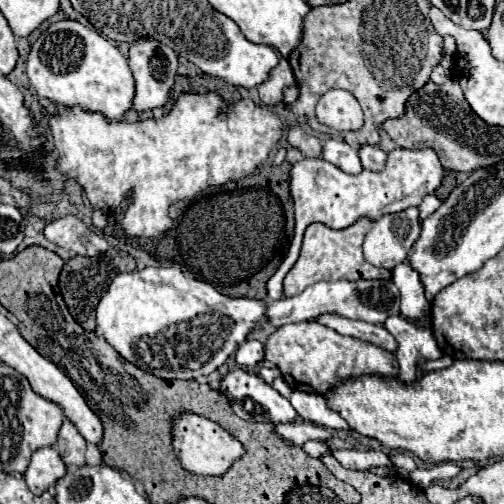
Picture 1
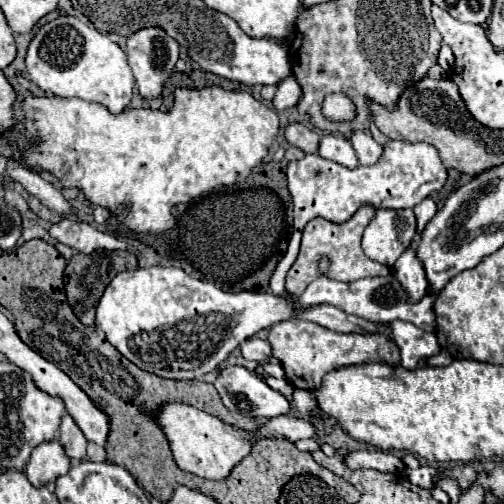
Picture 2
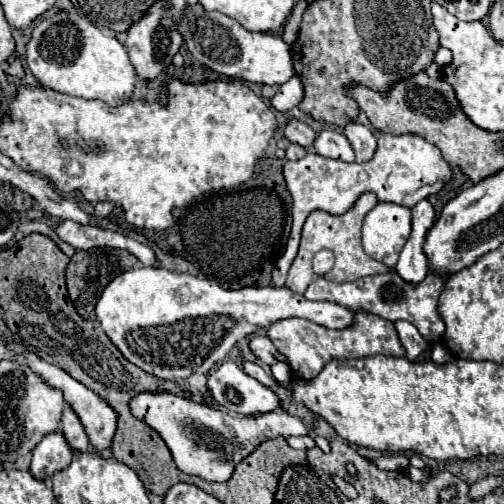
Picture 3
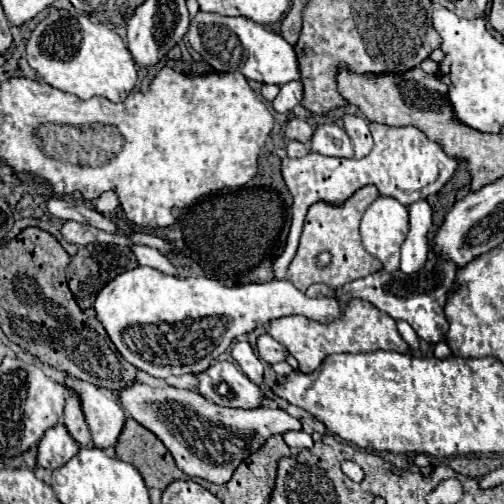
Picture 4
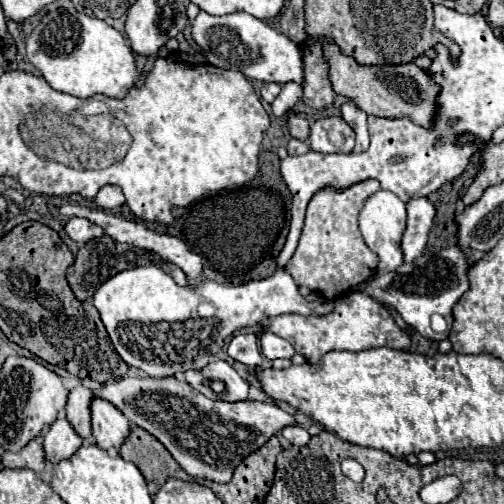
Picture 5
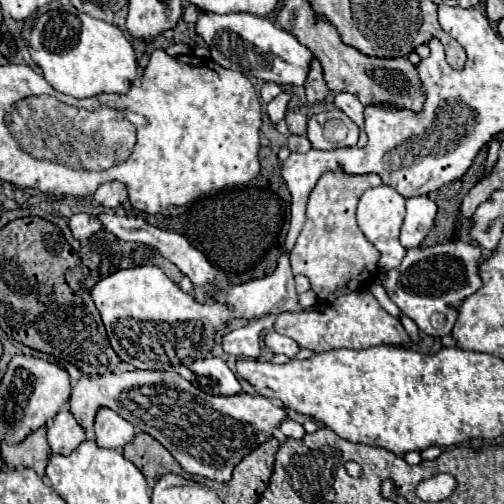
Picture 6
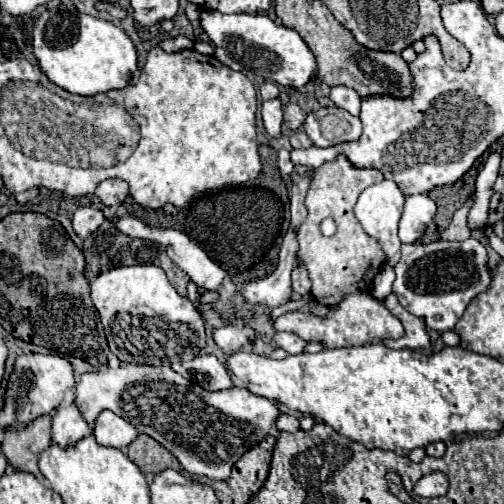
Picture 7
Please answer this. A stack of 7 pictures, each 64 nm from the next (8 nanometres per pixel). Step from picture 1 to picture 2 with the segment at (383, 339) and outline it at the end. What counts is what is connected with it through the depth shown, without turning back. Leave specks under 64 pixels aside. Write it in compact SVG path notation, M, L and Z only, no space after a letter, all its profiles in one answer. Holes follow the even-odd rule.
M148 266L120 272L108 284L96 306L96 328L100 328L106 334L106 340L140 370L174 380L202 378L216 370L240 342L252 338L258 330L288 318L304 318L342 334L374 334L378 330L376 324L360 320L358 316L348 316L346 312L340 312L340 308L326 304L310 308L308 312L292 312L292 300L294 298L290 296L272 296L270 292L246 290L228 294L212 282L184 274L180 268ZM148 340L156 344L154 352L160 350L162 360L166 360L174 372L148 370Z

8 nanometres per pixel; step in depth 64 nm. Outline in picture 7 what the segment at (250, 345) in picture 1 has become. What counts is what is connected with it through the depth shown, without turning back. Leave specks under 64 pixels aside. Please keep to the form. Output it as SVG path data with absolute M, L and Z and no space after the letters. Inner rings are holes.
M276 332L274 334L274 342L278 348L286 350L288 354L300 354L304 350L304 340L300 340L300 336L296 334L288 334L288 332Z

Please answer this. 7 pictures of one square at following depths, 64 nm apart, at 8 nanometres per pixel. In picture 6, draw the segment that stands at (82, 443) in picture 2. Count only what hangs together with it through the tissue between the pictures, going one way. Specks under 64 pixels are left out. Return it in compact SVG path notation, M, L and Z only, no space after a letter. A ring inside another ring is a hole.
M132 370L124 374L104 372L100 376L82 376L72 388L70 412L86 430L88 440L94 436L94 416L102 406L124 416L136 430L154 436L188 474L216 482L228 482L234 466L266 442L272 436L272 430L286 420L284 408L264 396L208 396L174 370Z

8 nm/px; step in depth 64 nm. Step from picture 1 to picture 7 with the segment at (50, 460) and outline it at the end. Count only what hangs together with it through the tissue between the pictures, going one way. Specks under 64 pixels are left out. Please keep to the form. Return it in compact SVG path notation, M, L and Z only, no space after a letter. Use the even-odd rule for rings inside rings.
M74 404L58 408L52 416L52 442L60 448L70 448L78 440L86 438L92 432L90 424L84 424L78 408Z

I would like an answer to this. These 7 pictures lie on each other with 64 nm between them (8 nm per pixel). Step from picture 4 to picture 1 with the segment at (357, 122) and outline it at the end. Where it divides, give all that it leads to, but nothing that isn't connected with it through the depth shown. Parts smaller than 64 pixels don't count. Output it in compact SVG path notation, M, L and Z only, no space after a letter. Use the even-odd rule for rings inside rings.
M364 146L364 148L360 148L360 160L366 170L380 172L380 170L384 170L384 164L386 164L386 152L380 150L378 146L376 148Z

